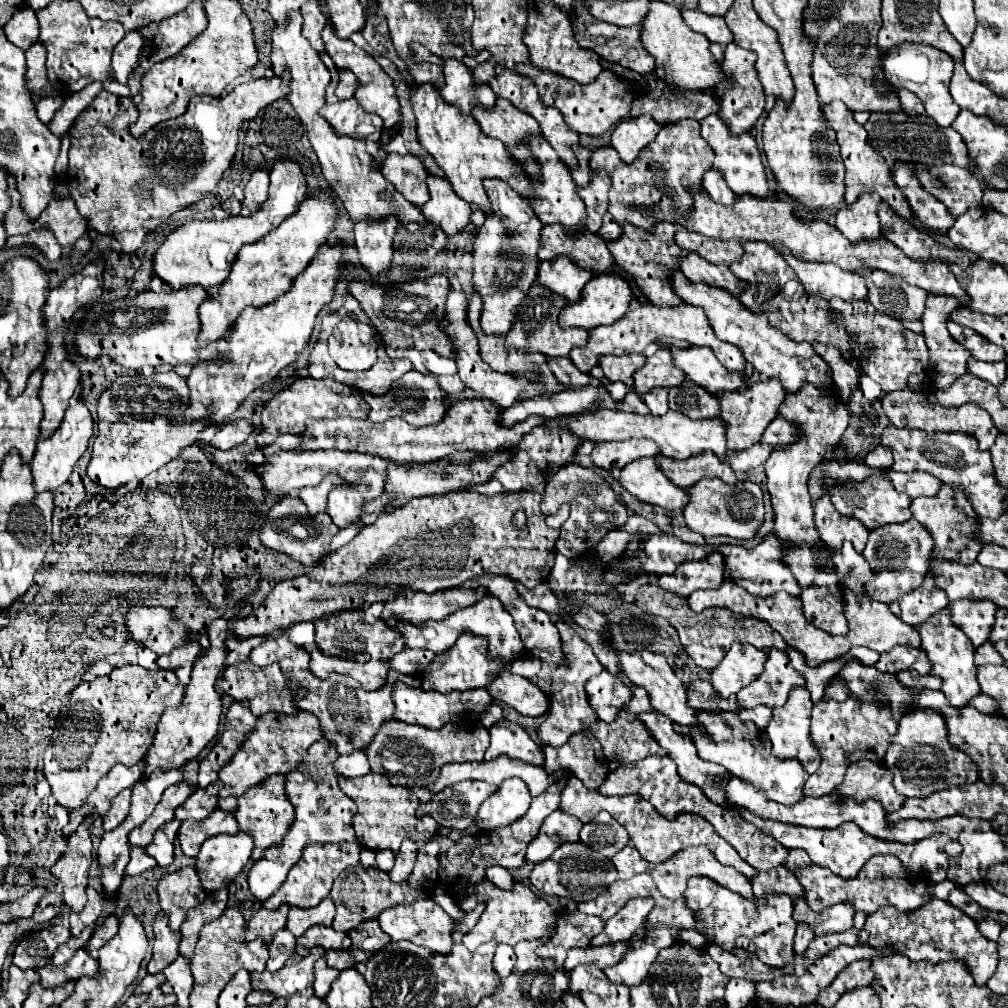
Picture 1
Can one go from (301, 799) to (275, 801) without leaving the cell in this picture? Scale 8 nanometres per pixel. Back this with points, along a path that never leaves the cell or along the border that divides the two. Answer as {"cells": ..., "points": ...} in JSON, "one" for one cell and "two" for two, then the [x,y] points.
{"cells":"two","points":[[254,863],[262,858],[268,848],[282,844],[286,832],[294,824],[295,810],[290,799],[287,799],[285,775]]}

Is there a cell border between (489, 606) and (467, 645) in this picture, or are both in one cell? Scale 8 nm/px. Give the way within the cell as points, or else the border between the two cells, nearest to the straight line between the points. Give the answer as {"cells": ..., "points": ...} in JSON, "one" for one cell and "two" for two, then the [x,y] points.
{"cells":"two","points":[[435,655],[443,654],[446,650],[453,648],[455,641],[460,636],[470,633],[487,640],[487,657],[489,659],[503,663]]}

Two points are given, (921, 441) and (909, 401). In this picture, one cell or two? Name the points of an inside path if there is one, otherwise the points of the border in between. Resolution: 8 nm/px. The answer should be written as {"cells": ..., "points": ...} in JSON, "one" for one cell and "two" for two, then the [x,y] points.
{"cells":"two","points":[[889,423],[901,429],[918,429],[926,432],[955,432],[973,436],[983,451],[989,451]]}

